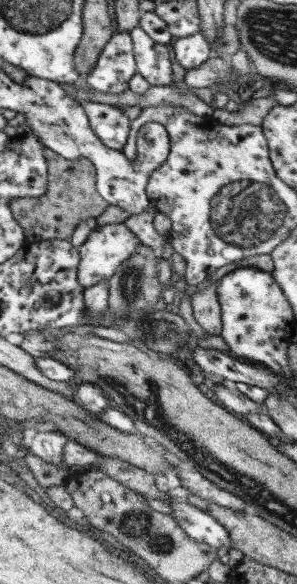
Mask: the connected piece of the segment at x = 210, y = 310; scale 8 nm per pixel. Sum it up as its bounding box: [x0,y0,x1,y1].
[191,282,222,335]

